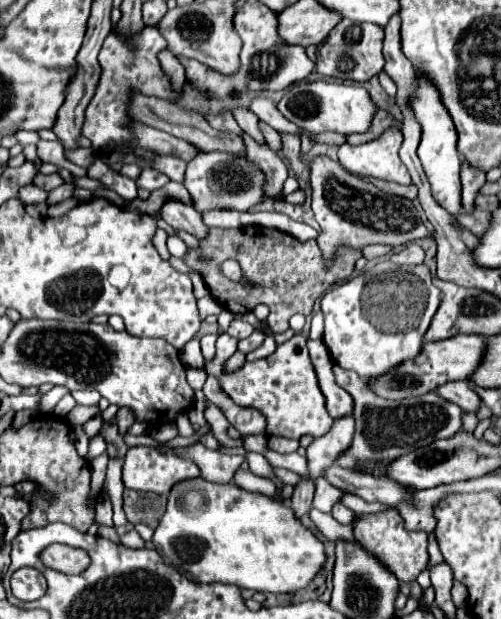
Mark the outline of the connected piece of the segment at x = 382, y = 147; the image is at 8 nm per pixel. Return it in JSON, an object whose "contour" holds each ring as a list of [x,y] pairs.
{"contour":[[[392,126],[372,142],[358,146],[342,144],[338,150],[338,158],[340,164],[354,174],[374,176],[408,186],[412,180],[399,157],[402,141],[401,130]]]}

